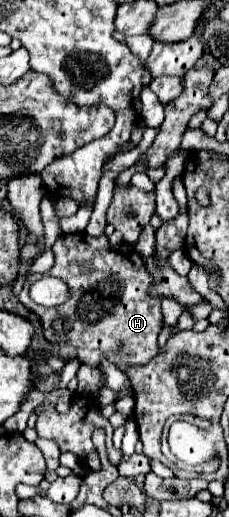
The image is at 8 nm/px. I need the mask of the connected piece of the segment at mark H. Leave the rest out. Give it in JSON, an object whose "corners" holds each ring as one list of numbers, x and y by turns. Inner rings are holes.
{"corners":[[85,232,77,234,61,234,53,244,55,264,47,272,49,276,61,278,69,286,69,300,55,308,43,308,35,304,29,296,29,288,39,276,29,276,19,294,19,300,33,312,39,314,43,322,45,338,57,344,71,344,77,348,99,348,109,354,109,360,123,370,129,364,145,364,157,352,157,336,163,330,163,312,161,298,151,296,153,276,147,272,143,258,129,244,111,246,109,238,89,236],[57,318,65,318,71,322,67,334,53,334,53,322],[119,342,123,344,119,352]]}

